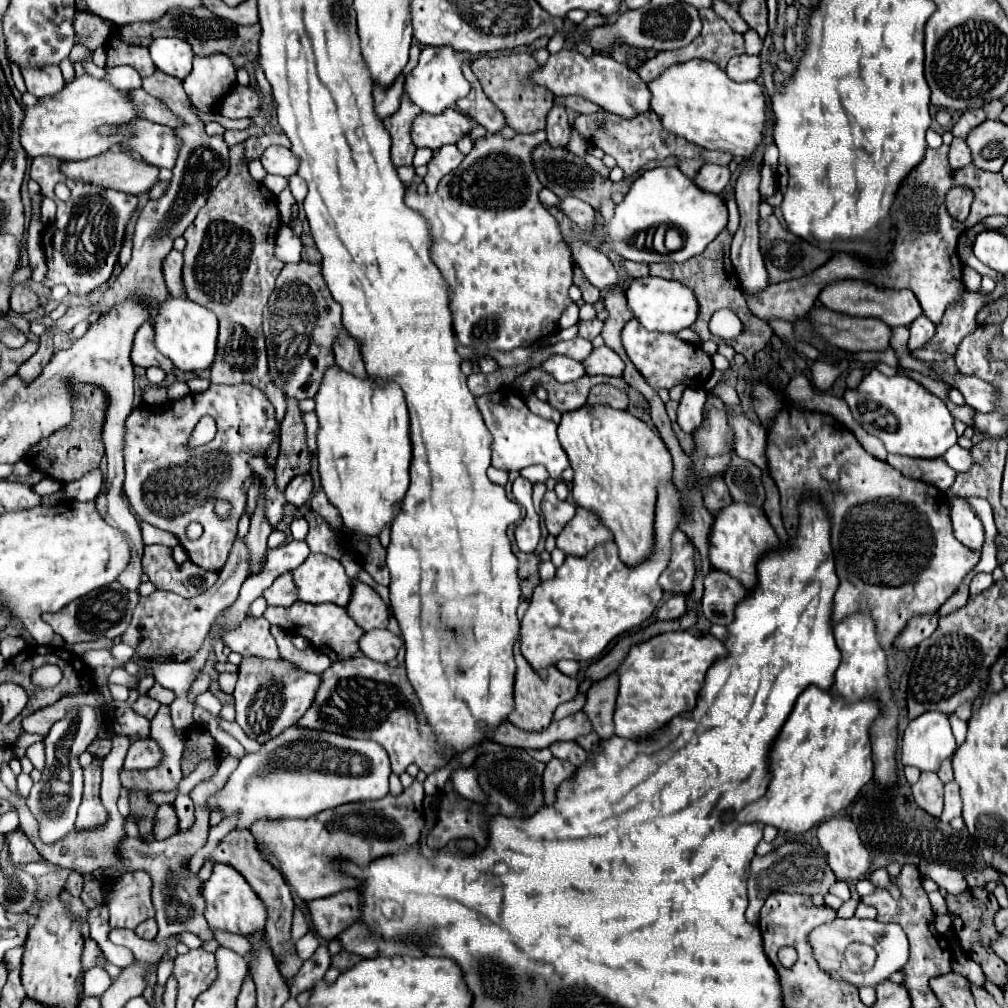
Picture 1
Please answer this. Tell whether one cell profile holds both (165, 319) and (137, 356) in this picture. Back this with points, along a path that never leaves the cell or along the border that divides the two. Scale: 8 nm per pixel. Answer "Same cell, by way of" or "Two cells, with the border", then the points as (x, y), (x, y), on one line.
Two cells, with the border (151, 321), (154, 331), (154, 346), (163, 355), (165, 355), (166, 358), (169, 358), (170, 362), (173, 362), (174, 367)

